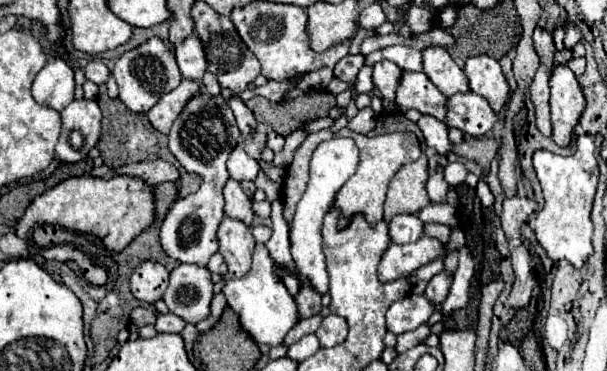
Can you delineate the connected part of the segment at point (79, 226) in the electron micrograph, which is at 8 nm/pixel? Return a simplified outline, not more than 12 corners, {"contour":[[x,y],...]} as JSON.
{"contour":[[114,176],[68,178],[16,224],[94,234],[120,252],[152,224],[152,188]]}

